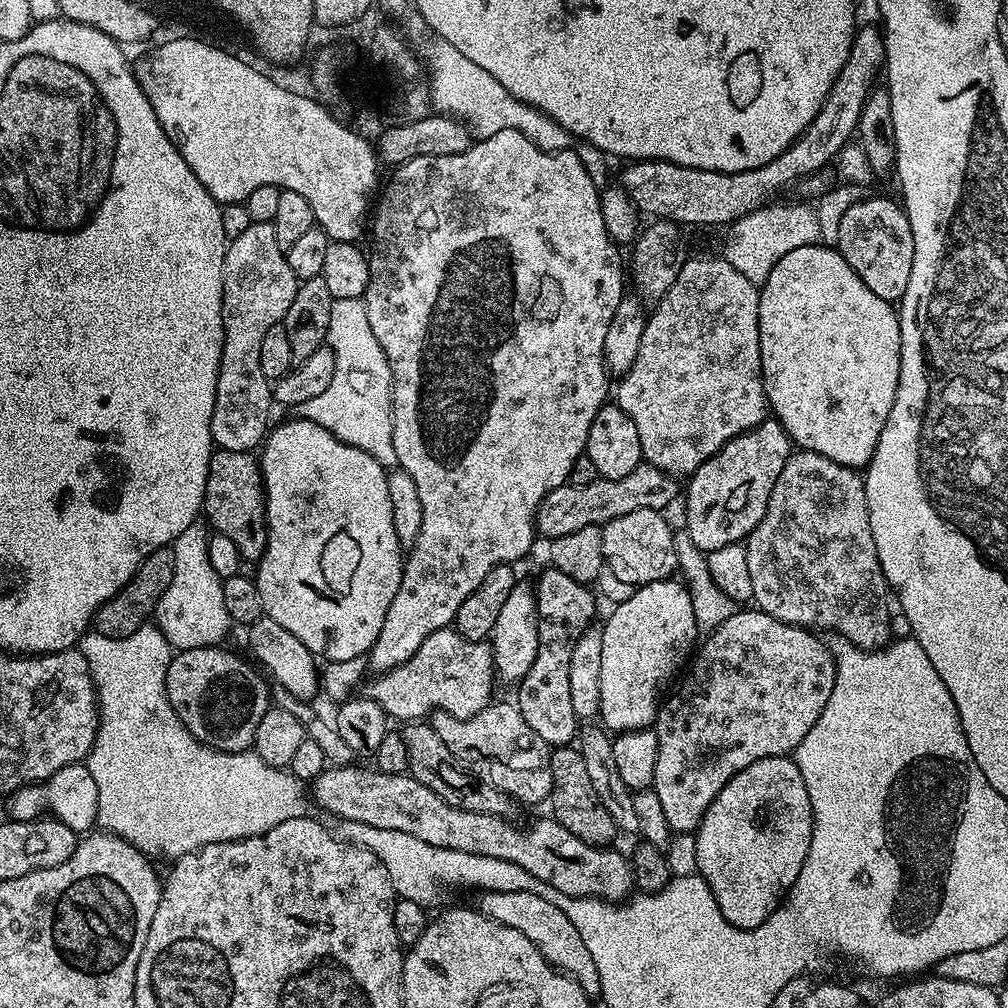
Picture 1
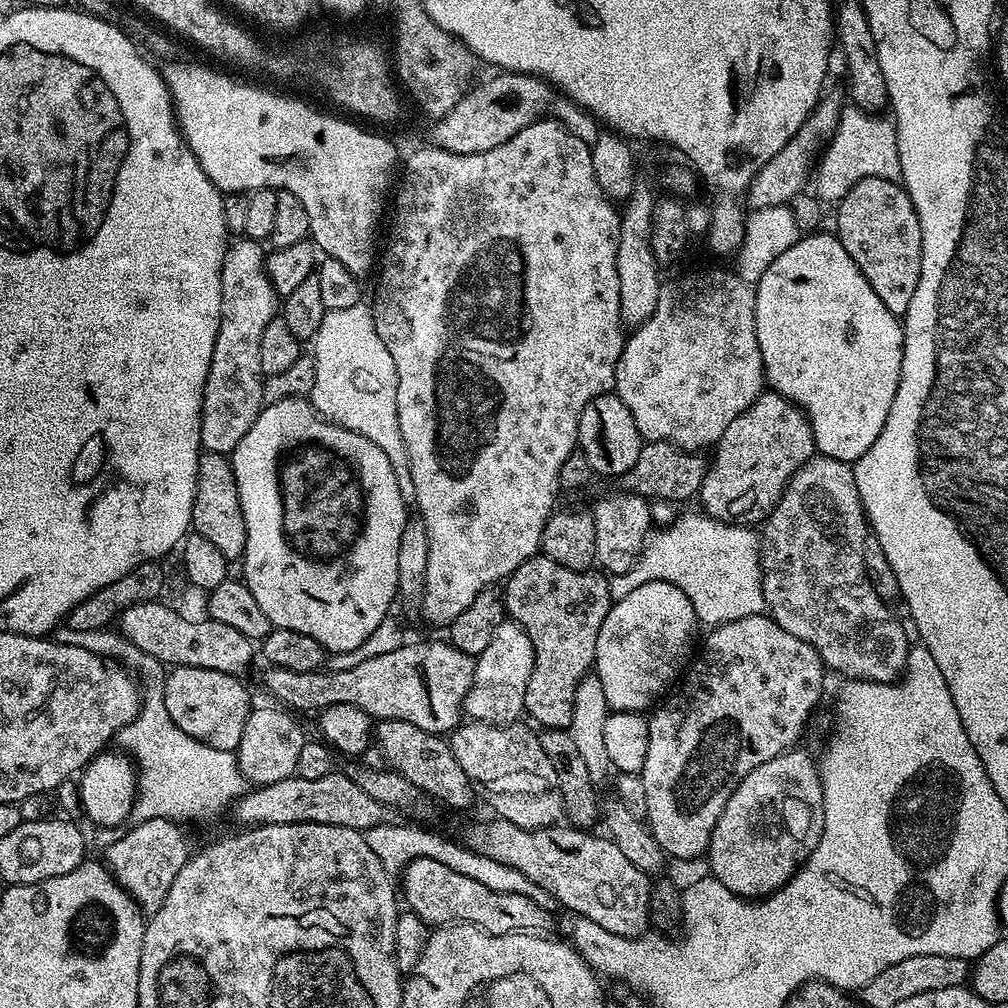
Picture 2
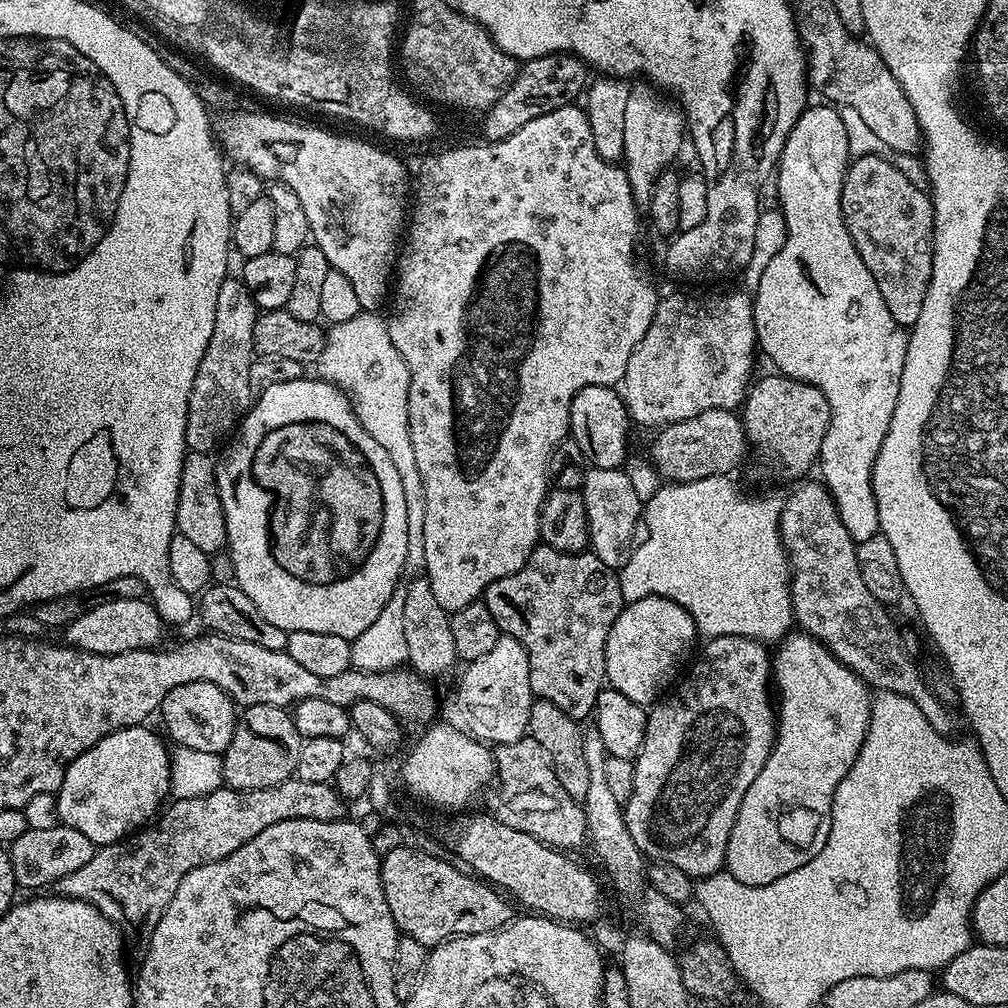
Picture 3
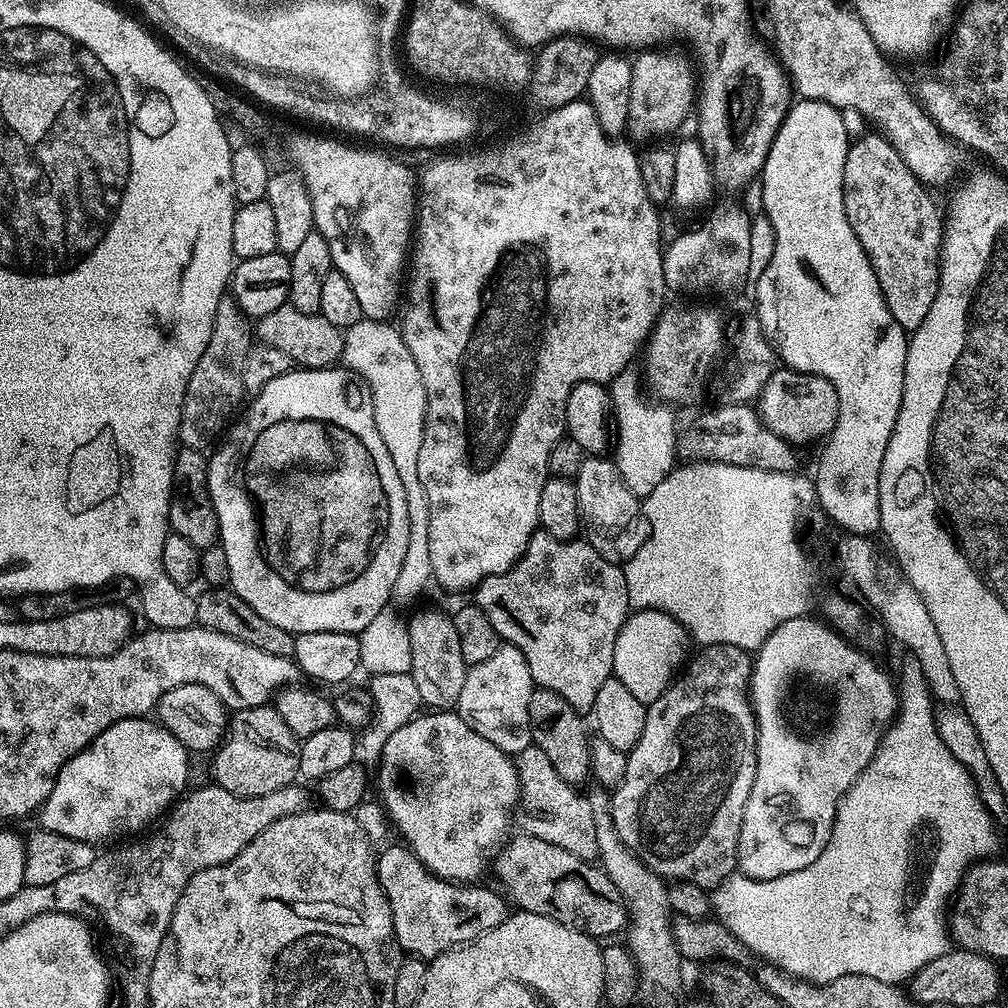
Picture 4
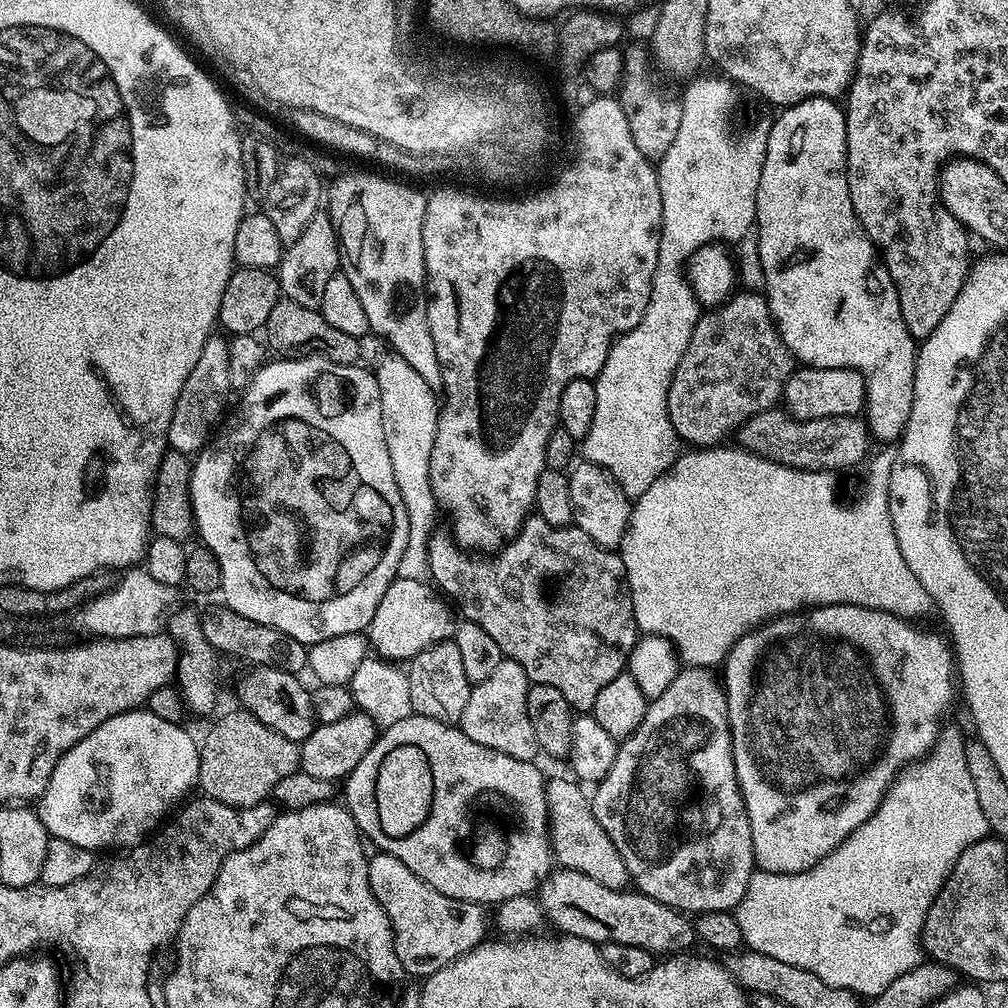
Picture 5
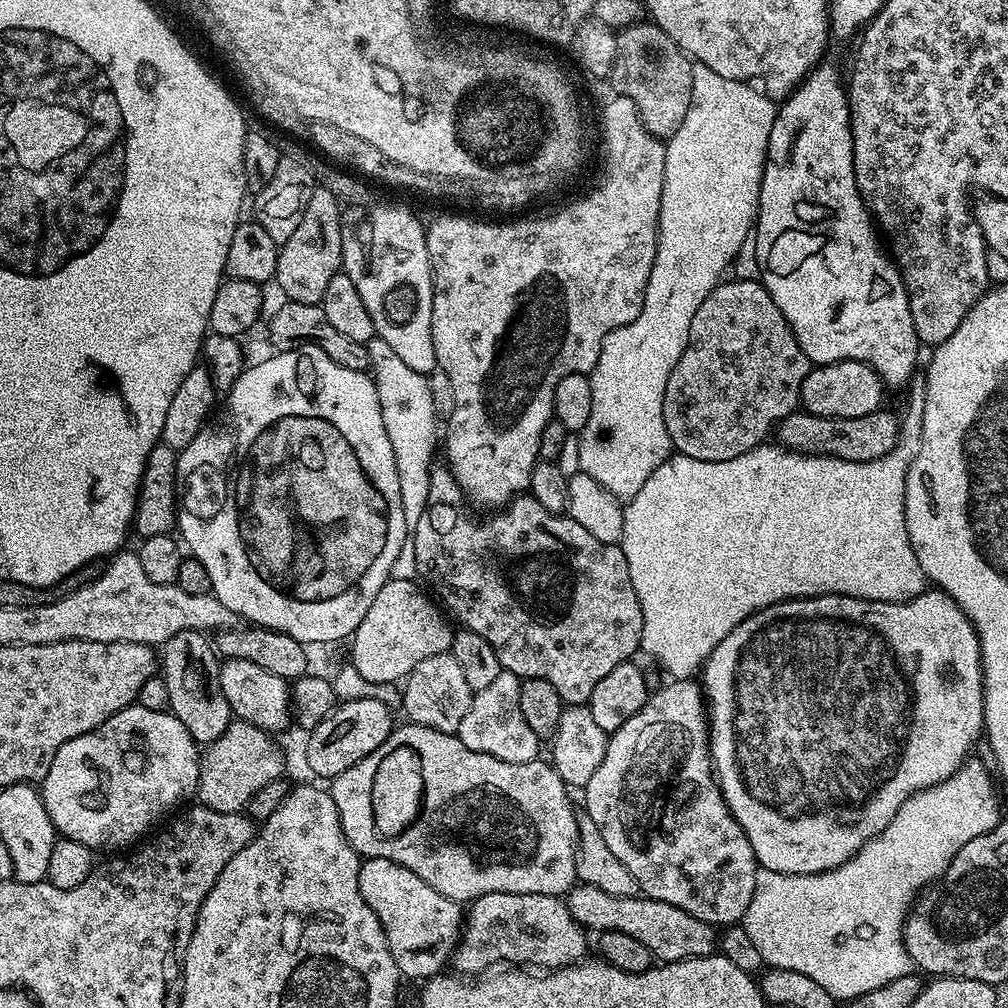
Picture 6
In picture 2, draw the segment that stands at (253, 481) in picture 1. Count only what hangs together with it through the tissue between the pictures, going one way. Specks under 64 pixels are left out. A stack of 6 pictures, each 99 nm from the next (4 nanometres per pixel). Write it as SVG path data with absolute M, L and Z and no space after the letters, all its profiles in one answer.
M201 451L198 458L198 478L192 507L192 528L202 538L208 539L227 560L244 555L246 546L246 522L242 518L242 506L238 498L238 486L234 478L231 459L223 452Z

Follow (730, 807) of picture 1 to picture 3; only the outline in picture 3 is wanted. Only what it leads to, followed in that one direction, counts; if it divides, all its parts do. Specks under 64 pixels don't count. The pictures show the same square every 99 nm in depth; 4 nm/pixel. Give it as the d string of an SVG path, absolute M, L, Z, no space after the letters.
M796 630L783 637L778 647L780 649L774 652L772 661L774 688L778 693L776 740L762 770L758 770L758 778L754 778L750 790L746 790L742 806L738 806L724 859L726 871L746 886L766 886L770 882L778 882L778 878L790 874L790 870L806 866L806 862L810 862L810 858L826 846L836 787L856 761L858 750L868 733L872 713L873 693L864 679L838 662L838 658L834 658L822 642L803 630Z

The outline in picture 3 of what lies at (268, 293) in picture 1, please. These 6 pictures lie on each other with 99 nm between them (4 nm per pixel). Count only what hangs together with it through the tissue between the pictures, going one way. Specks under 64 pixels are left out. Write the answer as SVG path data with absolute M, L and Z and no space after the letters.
M243 279L224 280L222 290L218 290L218 310L214 310L214 334L210 334L206 354L202 354L202 362L198 362L198 374L194 374L194 386L188 399L186 445L193 452L211 453L212 447L220 439L223 441L247 416L254 403L254 393L250 390L250 366L254 359L257 315L258 309Z

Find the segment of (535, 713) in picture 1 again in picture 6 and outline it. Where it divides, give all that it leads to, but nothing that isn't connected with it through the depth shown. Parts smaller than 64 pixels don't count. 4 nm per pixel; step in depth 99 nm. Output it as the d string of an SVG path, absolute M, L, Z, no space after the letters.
M436 462L430 470L430 498L426 510L422 510L422 518L418 518L418 526L411 533L410 542L414 546L414 556L418 562L418 573L432 583L432 588L444 599L443 607L453 612L463 627L474 630L474 634L482 634L490 646L494 646L494 654L498 654L498 662L505 672L513 672L524 680L542 678L558 690L565 705L587 705L588 699L594 694L594 686L614 670L614 666L629 663L635 652L641 651L642 638L642 606L638 602L638 594L634 594L634 582L630 582L630 566L626 566L626 554L622 554L619 544L598 542L594 534L589 534L583 526L578 526L571 516L546 510L542 502L535 500L530 494L521 494L509 504L505 504L489 520L479 520L473 509L466 503L464 491L458 486L454 474L448 469L447 463Z

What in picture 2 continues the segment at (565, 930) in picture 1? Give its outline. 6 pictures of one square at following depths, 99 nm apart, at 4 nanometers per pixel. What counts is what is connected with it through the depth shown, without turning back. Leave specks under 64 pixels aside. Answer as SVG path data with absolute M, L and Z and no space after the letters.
M414 858L404 867L402 879L402 900L408 903L405 904L407 911L418 914L418 918L429 926L473 924L484 932L501 936L521 930L544 930L552 920L551 914L523 890L490 890L490 886L482 886L482 882L466 878L466 874L458 874L458 870L434 862L434 858Z

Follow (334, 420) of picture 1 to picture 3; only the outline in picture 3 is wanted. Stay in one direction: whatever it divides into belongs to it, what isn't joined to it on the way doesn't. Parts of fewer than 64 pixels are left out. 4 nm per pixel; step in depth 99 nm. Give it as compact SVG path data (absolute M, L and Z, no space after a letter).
M361 310L354 318L338 322L327 329L324 349L318 361L319 379L335 384L350 401L350 407L356 413L358 422L390 454L390 462L398 469L398 478L402 478L402 494L406 494L406 568L409 573L424 572L424 523L426 522L426 494L422 490L422 474L418 474L418 462L414 458L414 445L410 442L410 418L408 417L408 391L410 390L410 370L394 342L390 342L388 322L383 315L372 310Z

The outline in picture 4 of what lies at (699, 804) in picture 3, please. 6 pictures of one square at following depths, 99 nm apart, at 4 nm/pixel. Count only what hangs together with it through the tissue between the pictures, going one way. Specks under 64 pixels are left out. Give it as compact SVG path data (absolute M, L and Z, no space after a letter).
M721 644L701 652L653 704L647 705L642 738L627 753L626 774L611 793L610 813L618 838L656 876L715 890L738 868L738 838L756 773L756 719L748 695L749 653Z

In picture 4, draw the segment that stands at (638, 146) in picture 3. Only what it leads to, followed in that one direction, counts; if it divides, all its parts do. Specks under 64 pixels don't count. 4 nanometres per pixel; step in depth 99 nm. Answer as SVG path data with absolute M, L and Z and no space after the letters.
M644 50L640 57L635 57L632 60L632 77L630 78L630 114L628 115L629 121L633 125L637 124L638 127L641 128L644 132L653 132L653 137L662 138L666 132L672 132L675 130L676 127L679 126L680 123L683 122L684 119L687 118L688 115L693 115L694 112L694 105L697 103L698 100L698 72L696 76L696 72L692 69L692 64L690 61L687 60L686 57L683 56L680 52L654 52L658 50Z

